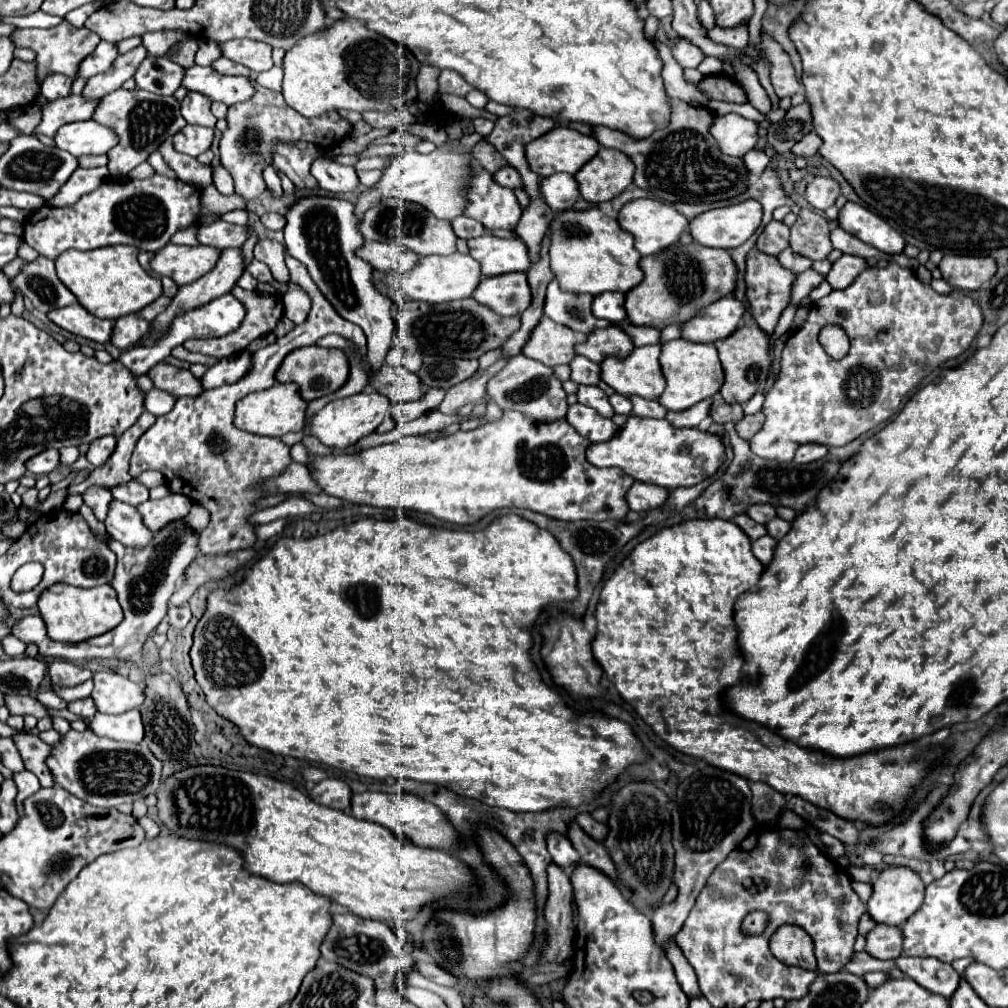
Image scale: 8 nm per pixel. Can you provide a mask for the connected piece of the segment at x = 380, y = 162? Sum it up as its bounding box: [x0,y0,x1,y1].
[355,156,395,172]

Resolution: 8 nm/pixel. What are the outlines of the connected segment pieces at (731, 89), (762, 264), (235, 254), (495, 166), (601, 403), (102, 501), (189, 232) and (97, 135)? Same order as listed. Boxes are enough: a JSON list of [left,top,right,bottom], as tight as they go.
[[699,75,747,103],[745,251,795,333],[151,247,245,337],[471,141,509,173],[577,387,615,417],[83,487,113,521],[173,229,199,246],[55,121,119,157]]

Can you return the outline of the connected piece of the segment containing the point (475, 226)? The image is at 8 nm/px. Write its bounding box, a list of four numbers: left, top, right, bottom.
[451,215,487,239]

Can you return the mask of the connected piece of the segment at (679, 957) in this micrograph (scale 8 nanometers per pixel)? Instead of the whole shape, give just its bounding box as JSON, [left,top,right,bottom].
[665,941,701,999]

